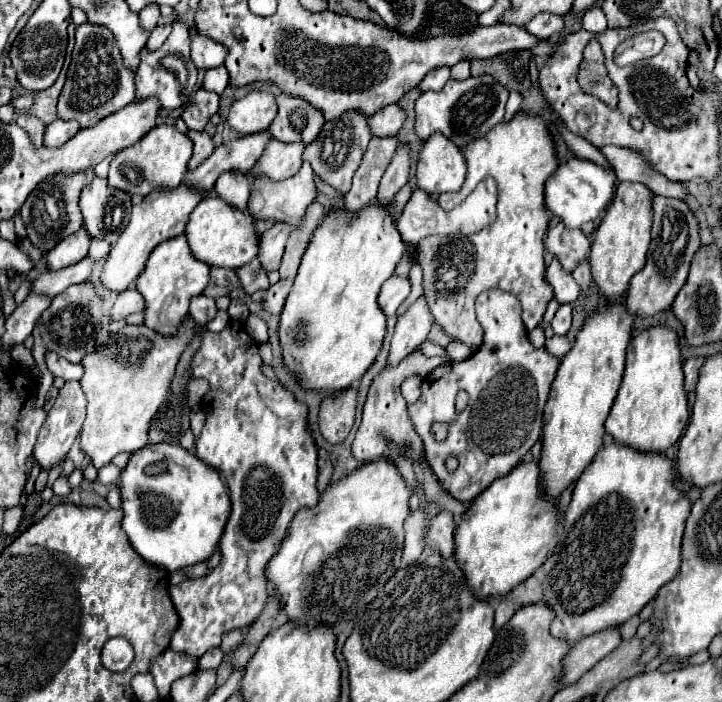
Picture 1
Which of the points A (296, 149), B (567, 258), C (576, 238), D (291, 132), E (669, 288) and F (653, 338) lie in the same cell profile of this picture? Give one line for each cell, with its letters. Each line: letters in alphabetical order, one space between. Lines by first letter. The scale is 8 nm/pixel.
A
B C
D
E
F

